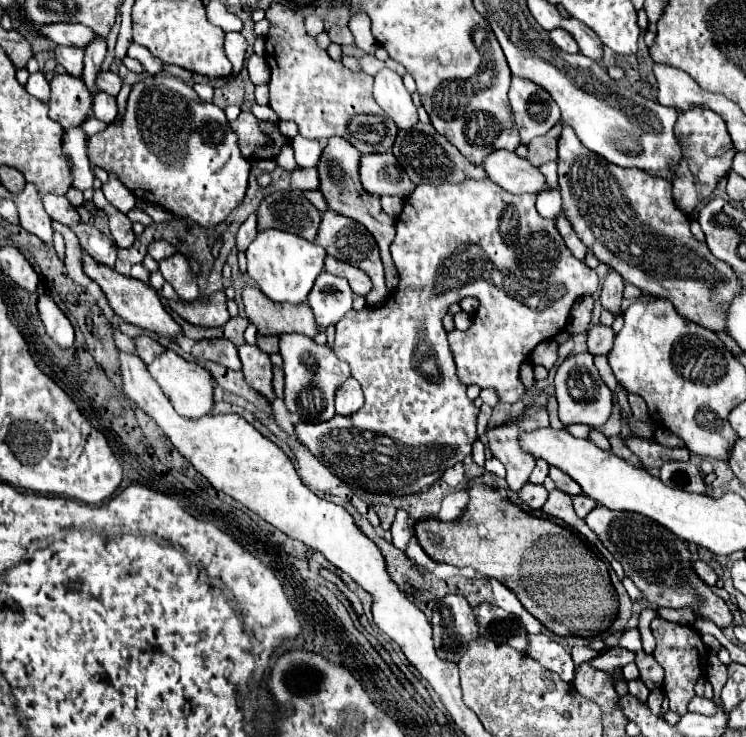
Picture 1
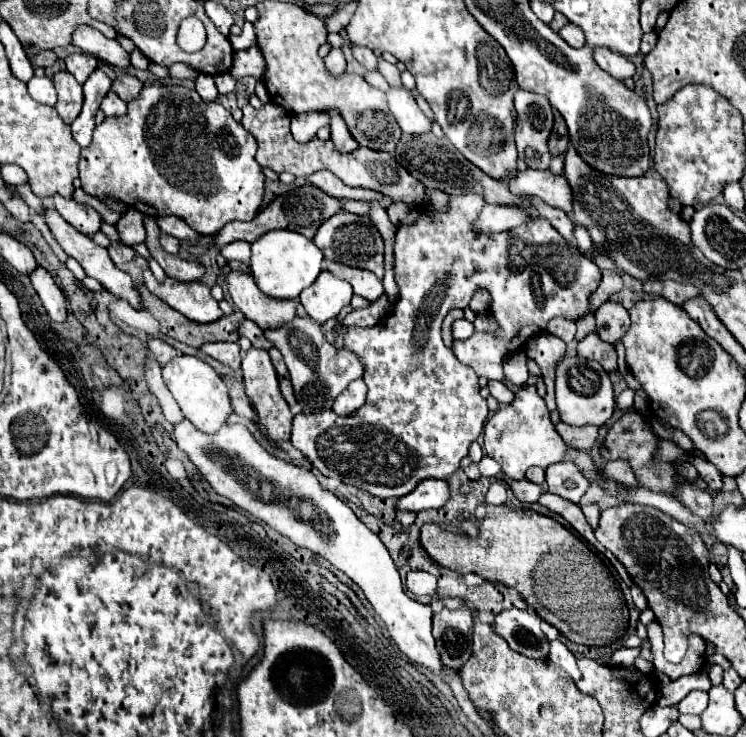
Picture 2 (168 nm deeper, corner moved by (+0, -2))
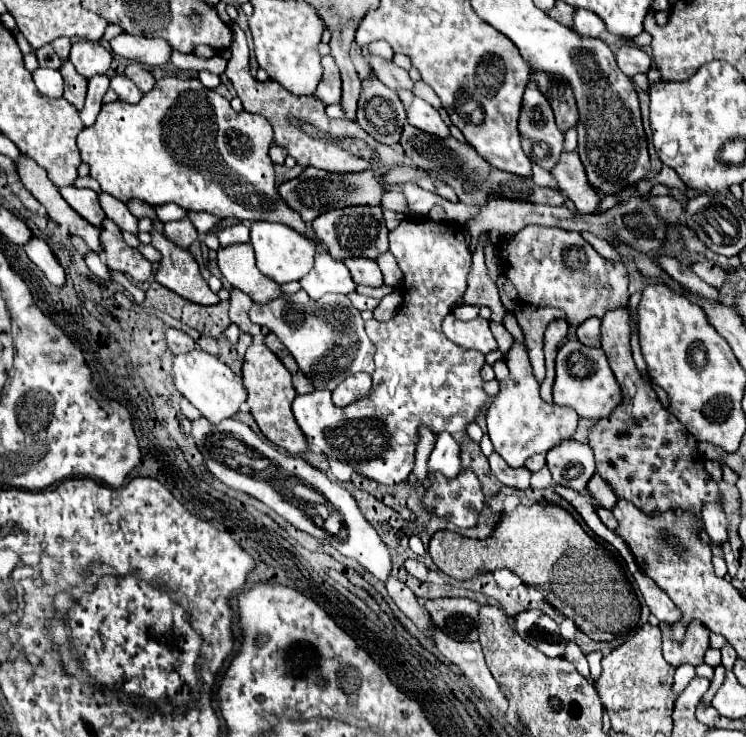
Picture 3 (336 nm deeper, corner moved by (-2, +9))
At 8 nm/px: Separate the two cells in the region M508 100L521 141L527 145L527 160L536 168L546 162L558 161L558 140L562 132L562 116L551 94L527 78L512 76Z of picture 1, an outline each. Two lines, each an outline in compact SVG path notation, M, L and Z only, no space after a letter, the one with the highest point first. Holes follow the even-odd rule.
M512 76L508 100L521 141L528 145L532 139L542 138L556 124L562 122L561 111L551 94L527 78Z
M558 123L542 138L532 139L527 147L527 160L536 168L546 162L558 161L558 140L562 125Z

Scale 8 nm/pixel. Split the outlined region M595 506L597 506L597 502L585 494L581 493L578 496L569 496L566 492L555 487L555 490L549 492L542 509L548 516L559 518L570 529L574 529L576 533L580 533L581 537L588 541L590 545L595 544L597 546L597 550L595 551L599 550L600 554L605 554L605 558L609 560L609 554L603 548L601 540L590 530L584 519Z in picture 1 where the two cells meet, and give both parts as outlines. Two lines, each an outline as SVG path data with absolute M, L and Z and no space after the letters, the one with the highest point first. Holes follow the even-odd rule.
M555 487L555 490L549 492L542 509L548 516L559 518L559 520L567 524L570 529L574 529L576 533L580 533L581 537L588 541L590 545L595 544L595 546L597 546L597 550L595 551L599 550L599 552L601 552L600 554L605 554L605 558L609 560L607 550L603 548L603 544L601 544L601 540L599 540L598 536L587 526L585 519L578 519L578 517L576 517L575 509L572 506L572 496Z
M581 493L578 496L572 496L572 506L575 509L576 517L584 519L597 506L597 502L593 498L589 498L589 496Z

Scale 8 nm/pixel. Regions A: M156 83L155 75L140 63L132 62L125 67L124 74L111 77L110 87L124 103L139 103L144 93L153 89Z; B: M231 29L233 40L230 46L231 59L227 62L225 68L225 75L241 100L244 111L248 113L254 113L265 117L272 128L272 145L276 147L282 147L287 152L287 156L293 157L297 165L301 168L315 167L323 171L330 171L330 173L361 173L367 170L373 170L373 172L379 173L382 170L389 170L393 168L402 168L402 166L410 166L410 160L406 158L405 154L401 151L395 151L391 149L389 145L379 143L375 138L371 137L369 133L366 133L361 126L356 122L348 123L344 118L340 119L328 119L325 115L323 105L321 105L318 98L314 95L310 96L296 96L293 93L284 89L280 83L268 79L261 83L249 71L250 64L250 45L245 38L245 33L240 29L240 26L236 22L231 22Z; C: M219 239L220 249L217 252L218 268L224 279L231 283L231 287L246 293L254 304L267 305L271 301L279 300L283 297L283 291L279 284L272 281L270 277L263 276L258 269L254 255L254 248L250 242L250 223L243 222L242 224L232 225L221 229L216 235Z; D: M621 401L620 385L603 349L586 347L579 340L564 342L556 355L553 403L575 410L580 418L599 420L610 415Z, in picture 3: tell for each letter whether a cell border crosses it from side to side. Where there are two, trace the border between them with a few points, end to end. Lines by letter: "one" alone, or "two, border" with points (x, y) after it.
A: two, border (124, 73), (133, 83), (143, 93)
B: one
C: two, border (249, 242), (235, 244), (221, 247)
D: one

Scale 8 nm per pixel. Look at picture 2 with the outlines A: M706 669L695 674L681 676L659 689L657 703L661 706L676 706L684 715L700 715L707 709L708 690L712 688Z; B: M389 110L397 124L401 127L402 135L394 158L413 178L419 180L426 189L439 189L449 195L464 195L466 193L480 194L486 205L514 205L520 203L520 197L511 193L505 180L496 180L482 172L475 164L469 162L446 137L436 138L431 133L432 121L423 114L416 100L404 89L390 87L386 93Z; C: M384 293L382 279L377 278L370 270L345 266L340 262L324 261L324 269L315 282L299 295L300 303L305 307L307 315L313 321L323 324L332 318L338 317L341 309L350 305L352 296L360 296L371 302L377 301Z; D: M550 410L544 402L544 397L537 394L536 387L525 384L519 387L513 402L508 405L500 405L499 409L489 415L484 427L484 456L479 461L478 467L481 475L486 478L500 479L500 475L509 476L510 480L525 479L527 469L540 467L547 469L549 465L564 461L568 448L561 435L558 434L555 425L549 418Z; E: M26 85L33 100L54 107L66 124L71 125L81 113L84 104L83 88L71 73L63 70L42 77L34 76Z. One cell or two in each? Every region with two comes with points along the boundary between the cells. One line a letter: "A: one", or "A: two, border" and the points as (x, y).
A: two, border (707, 691), (693, 689), (678, 706)
B: two, border (402, 133), (416, 133), (430, 133)
C: two, border (324, 269), (326, 268), (344, 279), (350, 285), (354, 294)
D: two, border (485, 454), (496, 461), (500, 466), (502, 474)
E: two, border (51, 75), (57, 94), (54, 107)

